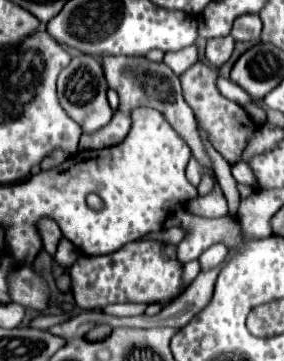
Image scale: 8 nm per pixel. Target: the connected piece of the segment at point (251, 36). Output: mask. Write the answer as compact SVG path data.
M241 16L241 20L237 20L237 24L233 24L233 32L231 36L237 42L247 42L247 44L259 44L259 36L261 36L261 18L259 16Z

